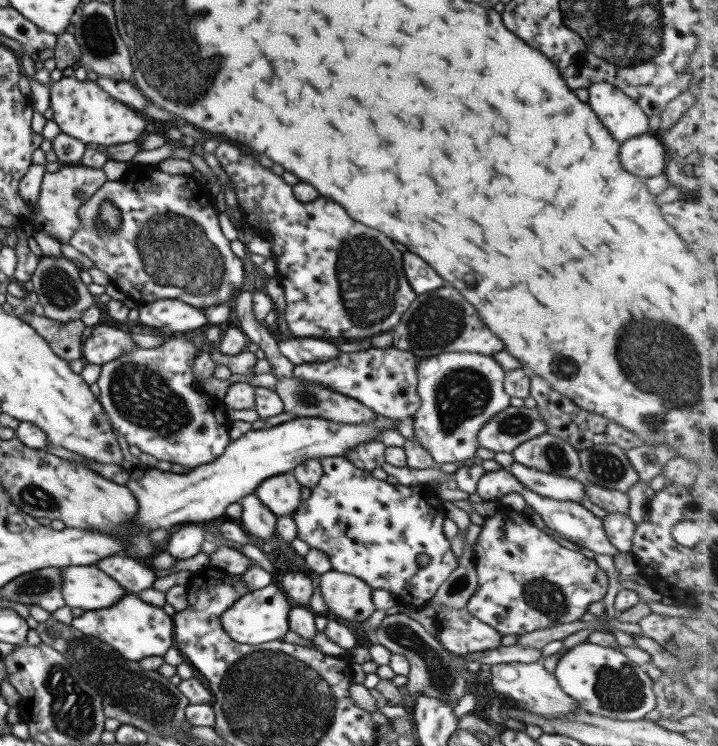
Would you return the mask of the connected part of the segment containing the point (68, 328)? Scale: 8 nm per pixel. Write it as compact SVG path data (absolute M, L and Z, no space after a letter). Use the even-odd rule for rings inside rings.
M24 313L22 320L28 322L34 330L48 342L50 348L68 364L70 361L82 358L82 344L84 336L82 331L85 324L81 319L61 323L44 315L38 316L32 313Z

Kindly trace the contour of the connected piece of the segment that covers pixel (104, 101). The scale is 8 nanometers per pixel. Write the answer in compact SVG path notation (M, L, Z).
M62 77L50 83L50 108L54 111L53 122L60 130L85 145L116 146L134 142L146 128L146 115L115 100L97 82L80 81L73 77Z

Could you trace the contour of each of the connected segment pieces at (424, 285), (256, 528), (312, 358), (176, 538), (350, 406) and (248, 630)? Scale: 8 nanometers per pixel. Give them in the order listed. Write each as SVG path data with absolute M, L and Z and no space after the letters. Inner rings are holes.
M412 252L404 254L404 270L406 270L410 286L416 294L432 292L432 290L438 290L444 286L444 280L420 256L416 256Z
M248 494L239 503L243 509L242 517L239 520L242 521L244 531L246 530L248 534L262 538L264 541L272 539L277 516L263 506L255 494Z
M292 336L287 340L280 341L278 348L295 365L328 361L334 359L334 357L338 357L342 353L338 346L334 346L330 342L298 336Z
M188 524L181 530L173 531L170 536L166 551L176 560L192 558L202 550L206 540L205 528L201 524Z
M294 374L290 377L280 377L277 380L275 391L282 399L283 411L298 417L320 417L334 422L360 424L366 421L374 421L378 416L371 408L364 406L362 402L350 396L330 389L328 385L314 383Z
M274 582L261 590L250 591L236 600L228 610L222 613L220 622L222 622L224 632L240 644L256 645L279 641L289 631L288 613L290 613L290 609L292 606L289 604L288 598Z

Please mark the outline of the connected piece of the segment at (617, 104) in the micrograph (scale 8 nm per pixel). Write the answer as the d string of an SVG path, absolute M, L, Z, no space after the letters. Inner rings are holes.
M602 81L592 83L587 90L590 93L588 106L598 115L614 140L621 143L651 132L649 117L618 87Z

